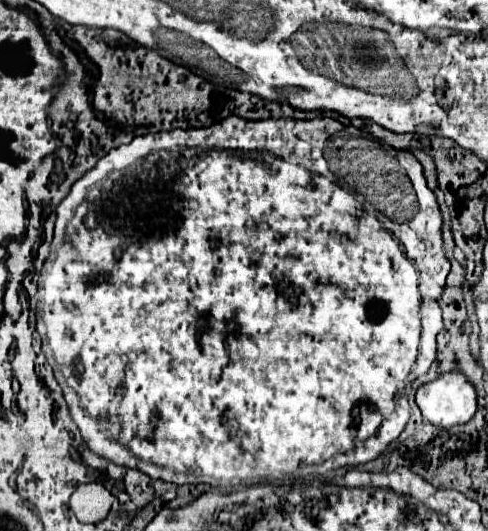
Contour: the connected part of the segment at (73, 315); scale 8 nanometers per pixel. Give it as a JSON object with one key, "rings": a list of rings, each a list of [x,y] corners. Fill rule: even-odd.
{"rings":[[[229,116],[205,128],[189,128],[189,130],[177,128],[169,132],[137,136],[129,144],[113,148],[107,156],[103,156],[97,162],[95,168],[89,170],[73,184],[69,194],[56,208],[51,252],[43,264],[45,268],[42,268],[40,272],[42,279],[35,295],[37,300],[36,330],[41,336],[42,351],[53,369],[54,376],[61,386],[63,398],[69,406],[69,414],[73,422],[77,424],[81,438],[87,442],[91,452],[119,466],[139,470],[147,474],[151,480],[173,482],[177,486],[203,483],[212,487],[227,488],[256,485],[270,476],[279,480],[283,477],[304,478],[314,475],[314,472],[315,475],[324,475],[330,470],[341,467],[365,464],[369,460],[375,460],[405,430],[405,424],[410,418],[410,409],[405,398],[409,395],[412,382],[427,374],[427,370],[435,362],[435,336],[441,332],[441,326],[443,326],[441,308],[437,304],[441,290],[445,286],[445,278],[449,274],[449,260],[445,256],[443,238],[441,238],[443,216],[441,216],[433,190],[429,190],[425,182],[421,164],[409,150],[395,150],[393,146],[381,150],[381,166],[377,166],[377,170],[373,170],[373,178],[369,178],[369,198],[365,198],[363,202],[369,204],[375,210],[375,214],[381,216],[381,222],[385,222],[387,230],[381,226],[381,222],[377,222],[373,214],[367,214],[363,204],[351,192],[319,176],[319,174],[329,174],[329,166],[325,166],[325,156],[323,156],[325,138],[330,138],[340,131],[347,133],[350,131],[352,135],[351,127],[352,125],[346,127],[332,118],[243,120],[239,116]],[[297,140],[307,140],[311,144],[313,150],[309,158],[293,156],[293,146]],[[385,212],[387,214],[411,212],[411,216],[397,218],[397,216],[387,216]],[[389,230],[393,232],[391,240],[395,240],[399,248],[385,248],[385,236]]]}

